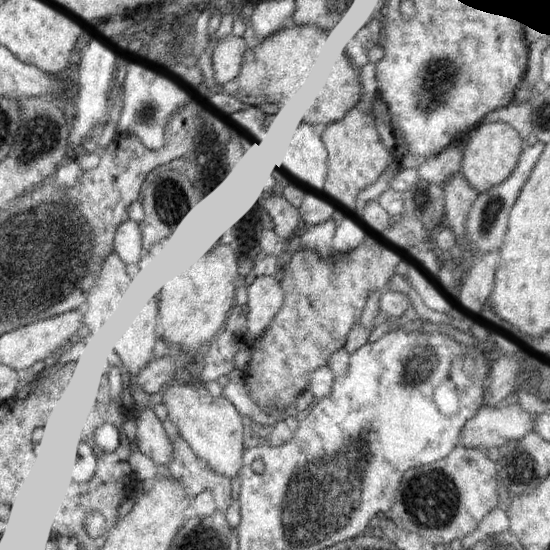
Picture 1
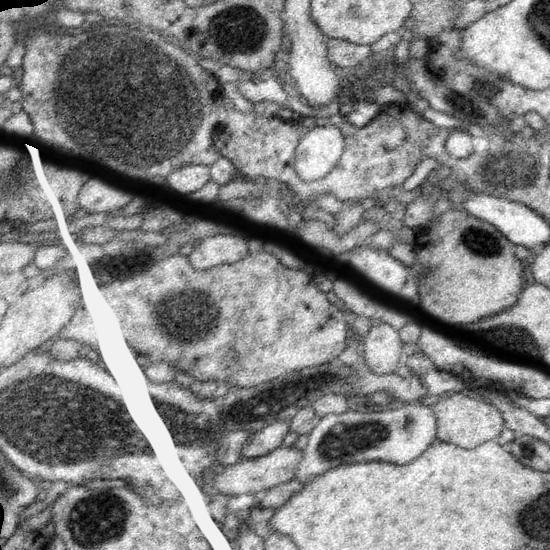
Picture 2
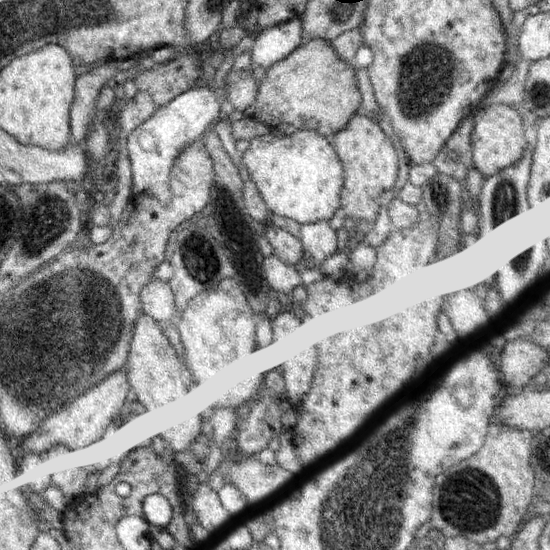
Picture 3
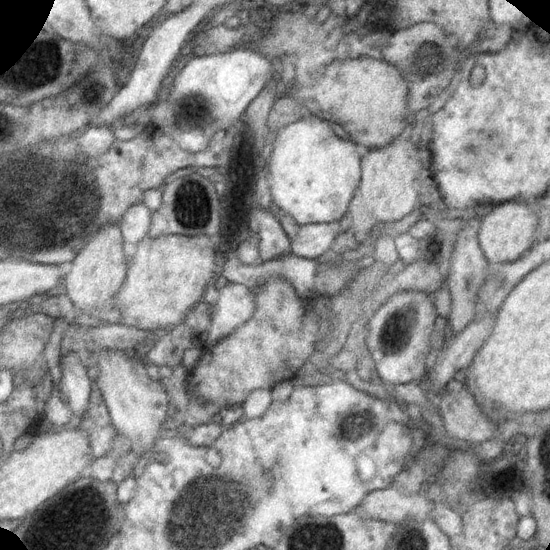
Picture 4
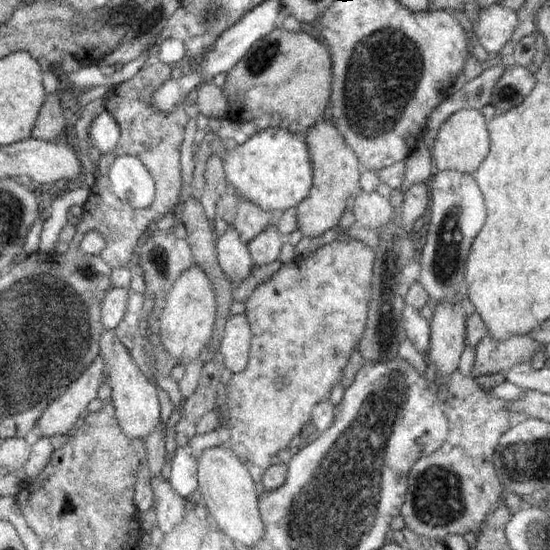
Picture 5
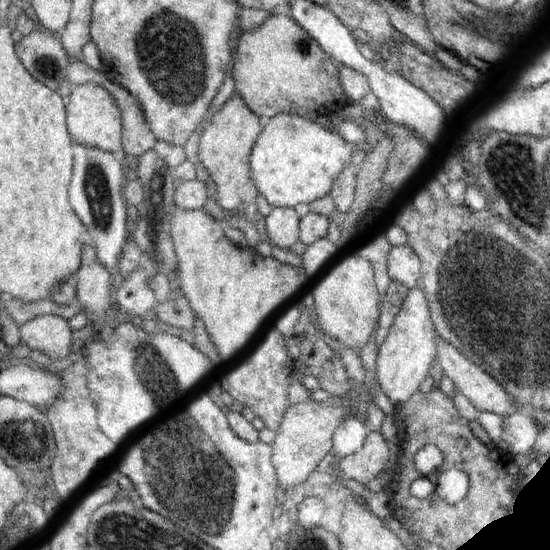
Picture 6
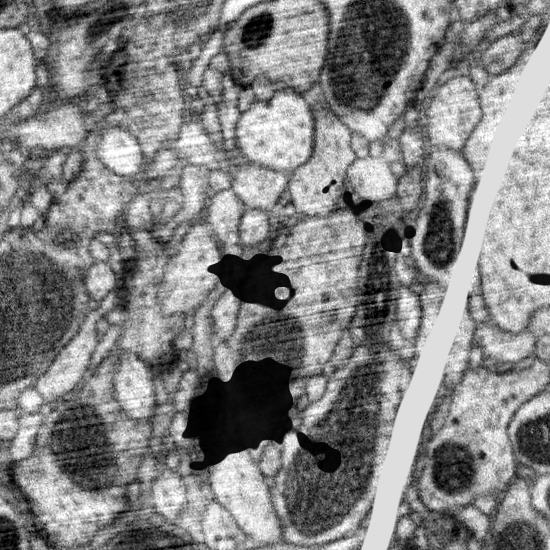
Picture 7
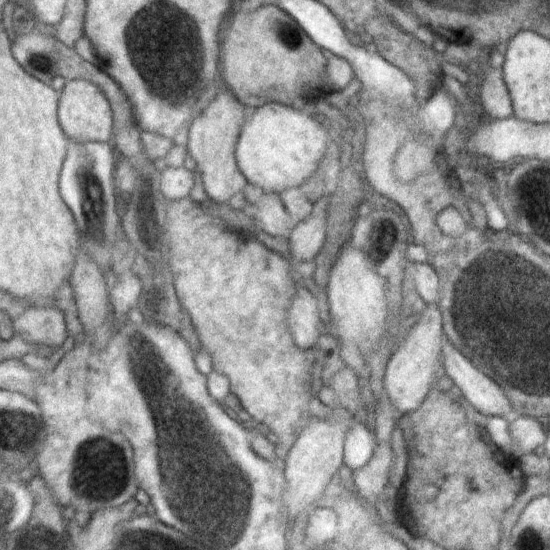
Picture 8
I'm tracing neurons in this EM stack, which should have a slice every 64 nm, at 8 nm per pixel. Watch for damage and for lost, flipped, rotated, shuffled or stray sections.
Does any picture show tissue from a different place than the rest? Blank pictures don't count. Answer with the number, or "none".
none

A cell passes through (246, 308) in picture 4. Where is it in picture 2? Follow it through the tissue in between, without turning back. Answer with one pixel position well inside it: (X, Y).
(215, 251)

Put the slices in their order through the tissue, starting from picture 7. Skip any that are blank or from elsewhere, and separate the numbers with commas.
7, 2, 5, 8, 6, 3, 1, 4

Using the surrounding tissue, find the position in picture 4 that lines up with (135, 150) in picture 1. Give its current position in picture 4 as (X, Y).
(171, 141)

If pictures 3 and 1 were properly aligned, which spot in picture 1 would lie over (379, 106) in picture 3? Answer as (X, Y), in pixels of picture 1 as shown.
(379, 105)

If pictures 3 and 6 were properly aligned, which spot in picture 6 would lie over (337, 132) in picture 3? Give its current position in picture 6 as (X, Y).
(258, 112)

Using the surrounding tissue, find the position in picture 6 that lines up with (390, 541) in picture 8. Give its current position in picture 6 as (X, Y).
(383, 534)

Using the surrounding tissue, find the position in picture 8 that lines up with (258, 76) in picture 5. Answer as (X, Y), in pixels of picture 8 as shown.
(289, 50)

